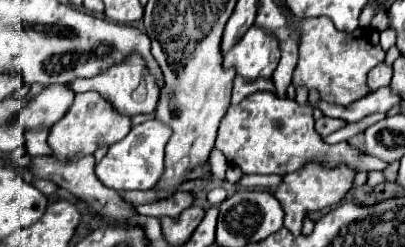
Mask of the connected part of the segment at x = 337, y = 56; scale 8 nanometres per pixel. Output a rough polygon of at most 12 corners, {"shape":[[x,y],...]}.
{"shape":[[300,19],[292,83],[344,107],[366,97],[386,51],[375,29]]}

